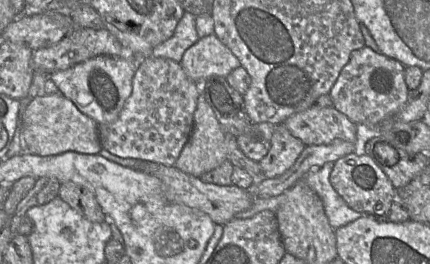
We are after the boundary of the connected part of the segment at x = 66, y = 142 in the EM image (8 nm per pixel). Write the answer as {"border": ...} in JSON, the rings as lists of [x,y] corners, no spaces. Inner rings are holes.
{"border":[[[60,92],[30,98],[24,102],[20,117],[21,141],[24,153],[51,156],[68,151],[82,154],[100,154],[98,125],[83,114]]]}

